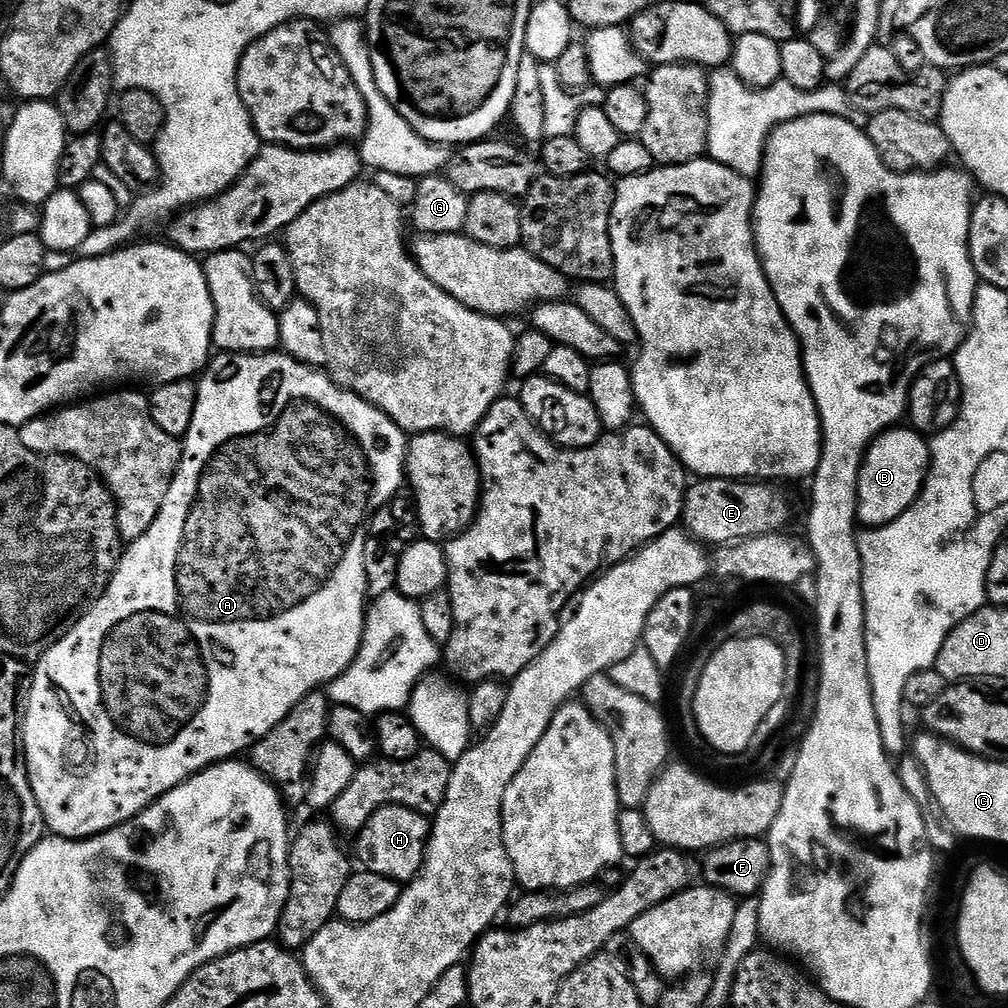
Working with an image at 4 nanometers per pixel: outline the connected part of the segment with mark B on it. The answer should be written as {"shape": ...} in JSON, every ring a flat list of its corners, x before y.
{"shape":[[893,426,886,432,880,433,868,451,864,454,864,460,860,464,860,477,856,487,856,519,864,528,881,528,909,508,920,496,924,488,924,479,928,477,930,463,930,444,921,433,911,426]]}

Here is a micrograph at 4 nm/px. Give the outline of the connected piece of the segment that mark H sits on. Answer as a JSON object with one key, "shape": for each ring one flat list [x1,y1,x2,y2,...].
{"shape":[[389,804,387,808,379,808,355,837,355,859,360,859,364,863,361,865,374,874,382,874,397,882,410,882,415,876,419,876,420,867,424,864,429,831,429,817,415,812,413,808]]}

